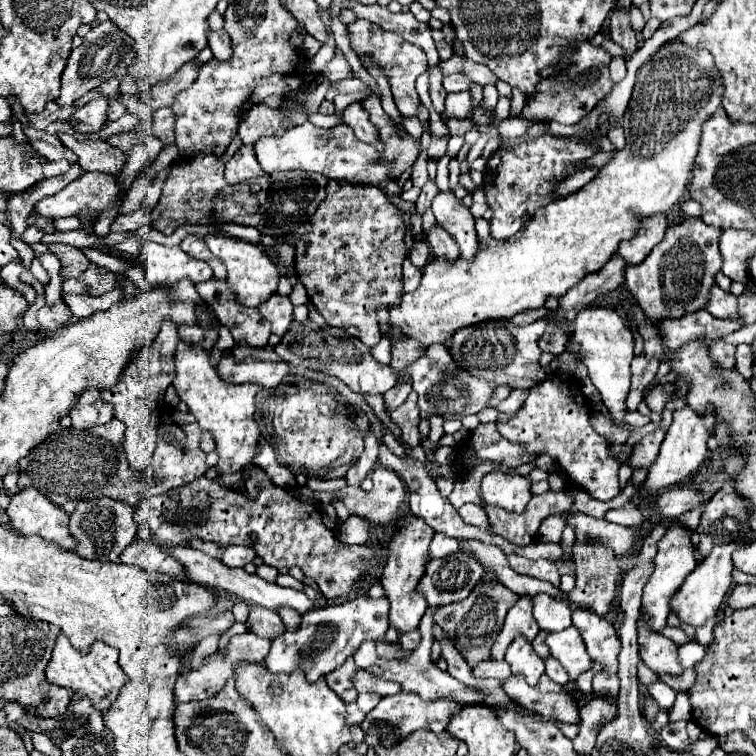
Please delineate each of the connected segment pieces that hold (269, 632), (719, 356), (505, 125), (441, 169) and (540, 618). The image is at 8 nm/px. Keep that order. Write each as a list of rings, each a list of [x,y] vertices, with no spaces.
[[[250,606],[250,616],[246,624],[252,626],[254,634],[258,634],[260,638],[268,638],[268,640],[274,640],[286,632],[282,618],[274,610],[266,610],[262,606]]]
[[[714,340],[714,342],[710,344],[710,356],[712,356],[722,368],[728,368],[728,370],[734,368],[734,352],[736,352],[736,346],[726,344],[724,340]]]
[[[506,118],[504,122],[498,124],[498,132],[502,138],[518,138],[518,136],[524,136],[532,124],[538,124],[538,122],[530,122],[530,120],[524,122],[522,118]]]
[[[443,156],[437,162],[437,174],[435,177],[436,185],[440,191],[448,192],[449,187],[449,169],[448,165],[450,162],[450,157]]]
[[[536,594],[536,596],[530,596],[530,600],[534,606],[534,618],[542,630],[560,632],[572,626],[572,620],[570,620],[572,610],[566,602],[556,600],[548,594]]]

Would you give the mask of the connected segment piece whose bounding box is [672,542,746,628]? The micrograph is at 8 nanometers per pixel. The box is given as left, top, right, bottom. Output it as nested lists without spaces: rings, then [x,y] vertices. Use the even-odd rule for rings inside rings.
[[[730,542],[730,544],[718,544],[712,548],[712,552],[708,556],[704,556],[700,560],[700,564],[696,566],[696,570],[686,578],[686,582],[682,584],[682,588],[676,592],[676,596],[672,598],[672,610],[680,616],[682,622],[688,622],[690,626],[702,626],[708,618],[716,616],[720,604],[726,600],[728,592],[732,590],[734,578],[732,578],[732,552],[744,548],[746,544],[738,544],[738,542]]]

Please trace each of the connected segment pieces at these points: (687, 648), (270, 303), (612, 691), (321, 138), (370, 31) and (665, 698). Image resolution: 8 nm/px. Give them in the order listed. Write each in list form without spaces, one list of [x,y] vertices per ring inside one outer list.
[[[688,642],[684,646],[678,648],[678,660],[682,668],[692,668],[696,662],[700,662],[704,658],[704,646],[696,644],[696,642]]]
[[[272,294],[266,302],[262,302],[262,306],[258,310],[272,324],[272,334],[278,334],[278,336],[284,336],[290,322],[294,320],[294,316],[292,316],[294,306],[288,296]]]
[[[597,672],[593,677],[592,687],[595,694],[608,696],[612,704],[616,705],[620,691],[620,680],[617,674],[608,675]]]
[[[310,122],[296,126],[282,136],[260,138],[254,144],[256,158],[264,172],[272,174],[278,170],[304,170],[304,172],[320,172],[330,180],[346,180],[350,184],[362,186],[378,186],[384,188],[388,196],[400,196],[402,188],[398,188],[396,180],[390,176],[390,166],[378,154],[378,150],[366,142],[360,142],[352,128],[346,124],[338,124],[334,128],[318,128]]]
[[[356,20],[356,22],[348,24],[348,36],[350,36],[350,46],[362,64],[366,62],[366,58],[370,58],[376,66],[382,68],[384,76],[390,82],[390,90],[392,90],[392,96],[394,96],[394,102],[396,102],[400,114],[414,116],[418,110],[418,104],[420,104],[414,84],[416,84],[416,78],[428,68],[426,54],[422,54],[422,50],[418,50],[414,44],[406,42],[404,38],[398,38],[398,34],[390,34],[390,32],[382,30],[380,26],[374,26],[374,22],[366,22],[366,20]]]
[[[655,682],[648,688],[648,692],[662,710],[666,710],[674,704],[676,692],[663,682]]]

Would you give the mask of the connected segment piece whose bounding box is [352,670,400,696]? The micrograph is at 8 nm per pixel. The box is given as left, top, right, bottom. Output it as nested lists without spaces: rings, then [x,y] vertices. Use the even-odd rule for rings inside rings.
[[[358,670],[354,674],[352,682],[354,682],[358,692],[374,692],[374,694],[380,694],[380,696],[390,696],[390,694],[398,694],[400,692],[400,686],[396,682],[380,680],[380,678],[372,676],[366,670]]]

